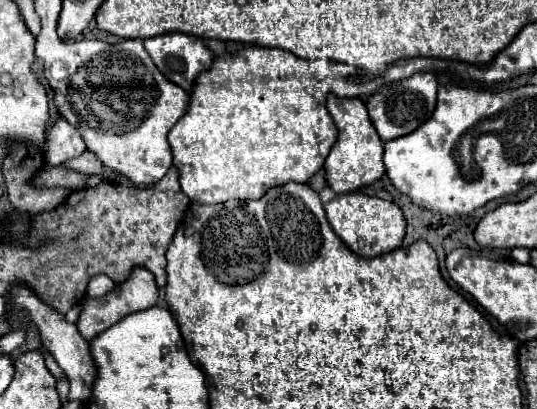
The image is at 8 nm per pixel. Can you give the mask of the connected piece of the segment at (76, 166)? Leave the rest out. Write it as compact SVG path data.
M88 150L80 156L80 158L72 158L64 164L66 168L70 170L78 170L78 172L84 172L84 174L100 174L102 172L102 164L94 158L94 154L90 154Z

